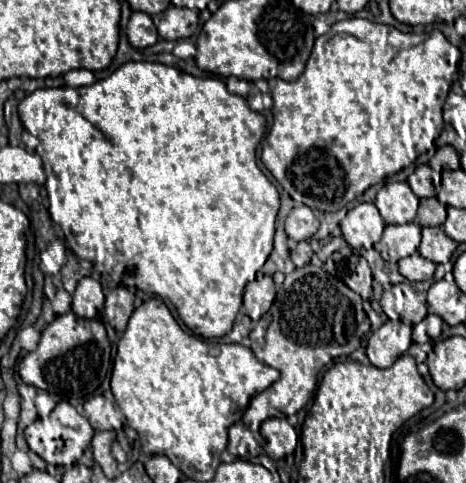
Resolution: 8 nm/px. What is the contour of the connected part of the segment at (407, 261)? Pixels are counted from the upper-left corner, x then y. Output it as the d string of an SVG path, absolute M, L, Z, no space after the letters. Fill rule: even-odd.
M419 252L401 258L399 260L399 272L409 280L409 282L423 282L423 280L431 280L433 272L435 272L435 262L419 256Z

